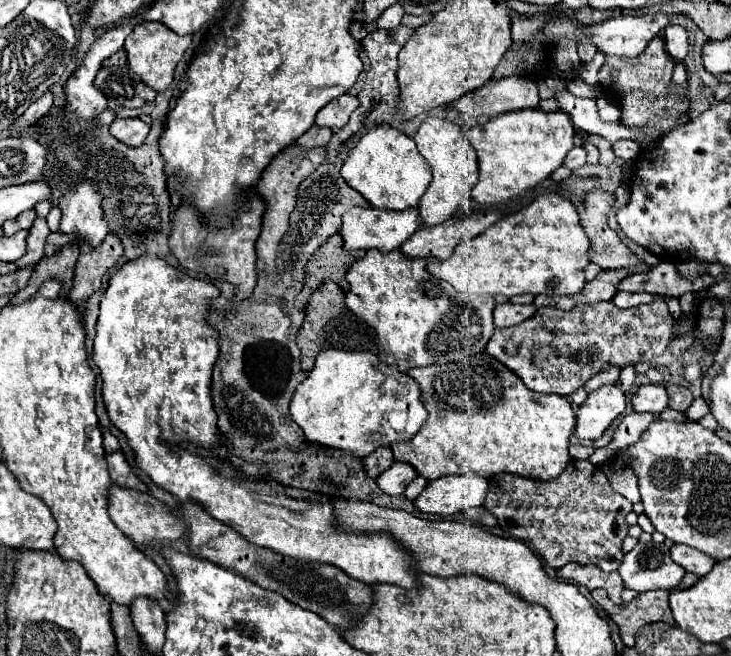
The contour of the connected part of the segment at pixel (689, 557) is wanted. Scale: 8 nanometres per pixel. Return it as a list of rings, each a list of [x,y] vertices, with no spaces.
[[[673,545],[671,547],[671,557],[685,571],[691,571],[691,573],[695,573],[699,577],[707,575],[715,565],[715,559],[711,559],[709,555],[697,551],[697,549],[689,547],[689,545]]]

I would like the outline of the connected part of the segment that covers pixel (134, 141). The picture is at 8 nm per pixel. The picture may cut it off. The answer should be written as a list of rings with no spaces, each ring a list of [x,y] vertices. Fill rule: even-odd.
[[[115,119],[111,123],[111,135],[127,147],[139,147],[149,133],[149,125],[141,119]]]

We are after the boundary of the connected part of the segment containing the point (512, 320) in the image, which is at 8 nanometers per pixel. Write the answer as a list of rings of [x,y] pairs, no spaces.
[[[503,303],[497,305],[493,311],[495,327],[513,327],[519,325],[521,321],[533,317],[537,311],[535,305],[513,305],[513,303]]]

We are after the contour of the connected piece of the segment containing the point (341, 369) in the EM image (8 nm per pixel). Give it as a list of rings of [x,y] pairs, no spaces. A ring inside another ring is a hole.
[[[325,349],[317,355],[313,371],[295,389],[291,401],[291,417],[303,429],[305,439],[329,445],[365,457],[381,445],[391,445],[395,441],[405,441],[413,437],[427,419],[427,411],[421,405],[421,389],[407,373],[401,373],[395,365],[385,365],[371,351],[341,351]]]

